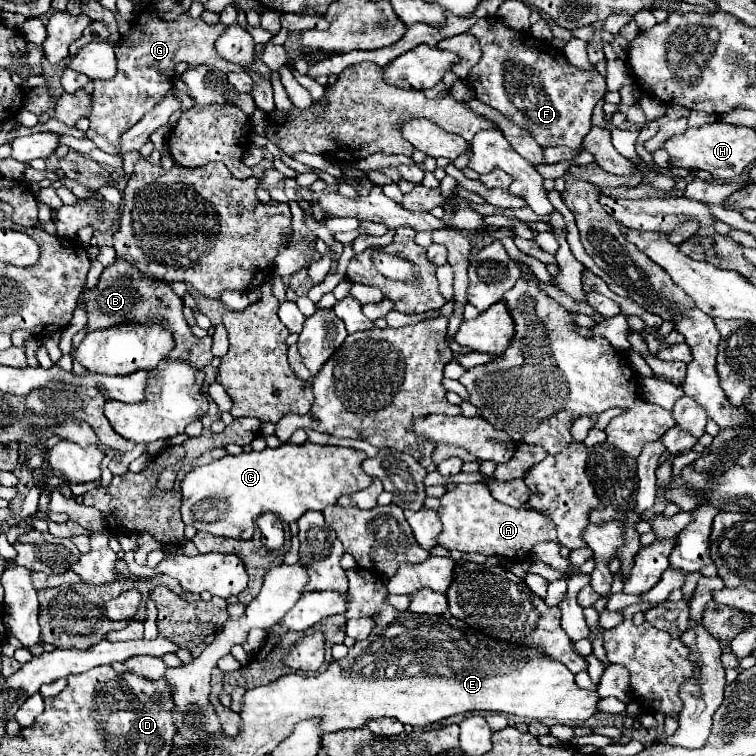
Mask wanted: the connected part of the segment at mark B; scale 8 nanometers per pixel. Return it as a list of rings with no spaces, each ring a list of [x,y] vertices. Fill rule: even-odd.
[[[116,256],[116,260],[108,268],[104,268],[98,284],[94,288],[86,288],[80,300],[84,302],[84,308],[88,314],[88,322],[84,326],[86,332],[104,330],[120,324],[162,324],[162,328],[172,332],[176,342],[176,346],[166,356],[168,360],[188,362],[194,368],[204,368],[212,360],[212,352],[210,352],[212,336],[196,338],[192,334],[182,314],[182,308],[184,308],[182,298],[178,298],[178,294],[168,286],[168,282],[142,276],[142,272],[134,264],[126,262],[124,258]]]

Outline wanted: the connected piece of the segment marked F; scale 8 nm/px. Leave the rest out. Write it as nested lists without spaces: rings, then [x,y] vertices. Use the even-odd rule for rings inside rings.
[[[482,18],[478,20],[468,34],[476,36],[482,48],[480,62],[470,68],[466,82],[472,86],[478,100],[486,102],[488,106],[500,110],[504,116],[508,116],[514,124],[520,128],[526,128],[532,138],[542,146],[568,146],[570,150],[580,150],[584,136],[592,128],[592,110],[594,104],[606,94],[606,80],[596,70],[578,70],[574,68],[562,50],[554,48],[552,44],[536,40],[528,32],[514,32],[508,28],[500,18]]]

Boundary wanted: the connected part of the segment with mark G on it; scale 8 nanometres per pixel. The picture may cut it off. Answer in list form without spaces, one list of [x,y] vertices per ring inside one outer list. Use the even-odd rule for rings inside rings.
[[[140,10],[138,16],[132,20],[130,32],[122,36],[120,42],[114,46],[118,60],[116,76],[110,80],[94,80],[92,112],[88,116],[92,130],[88,128],[88,138],[92,138],[92,142],[100,150],[116,154],[122,132],[126,132],[126,128],[132,128],[138,120],[142,120],[142,116],[146,116],[146,112],[150,112],[174,86],[174,68],[182,60],[190,66],[216,66],[225,74],[234,70],[244,70],[244,66],[234,66],[228,60],[222,60],[214,50],[214,41],[225,28],[226,26],[221,23],[208,25],[200,18],[192,20],[188,14],[182,14],[174,22],[164,22],[158,16],[150,14],[150,10]]]

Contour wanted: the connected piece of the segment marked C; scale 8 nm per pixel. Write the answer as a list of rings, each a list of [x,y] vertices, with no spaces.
[[[312,442],[300,446],[282,444],[262,452],[224,456],[212,464],[192,468],[184,476],[180,484],[182,520],[202,532],[250,540],[256,532],[256,518],[266,512],[280,514],[282,520],[290,524],[308,510],[322,512],[334,506],[340,496],[370,486],[372,478],[360,468],[364,458],[364,452],[352,448],[318,446]]]

